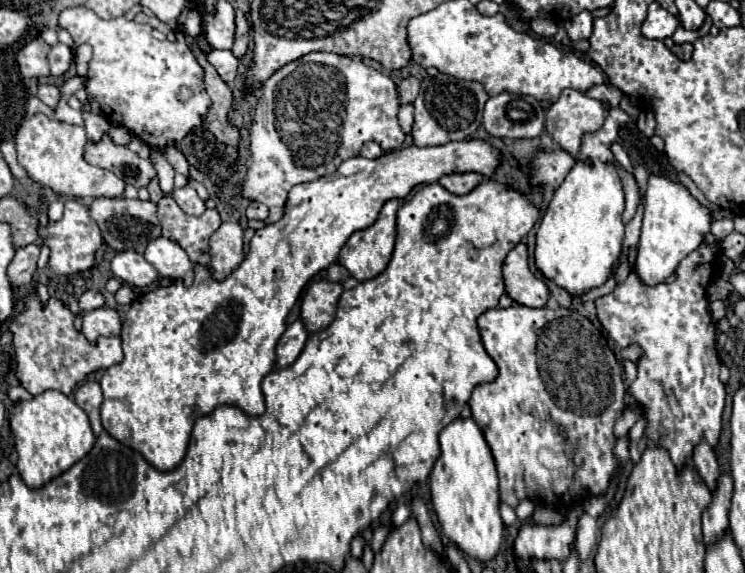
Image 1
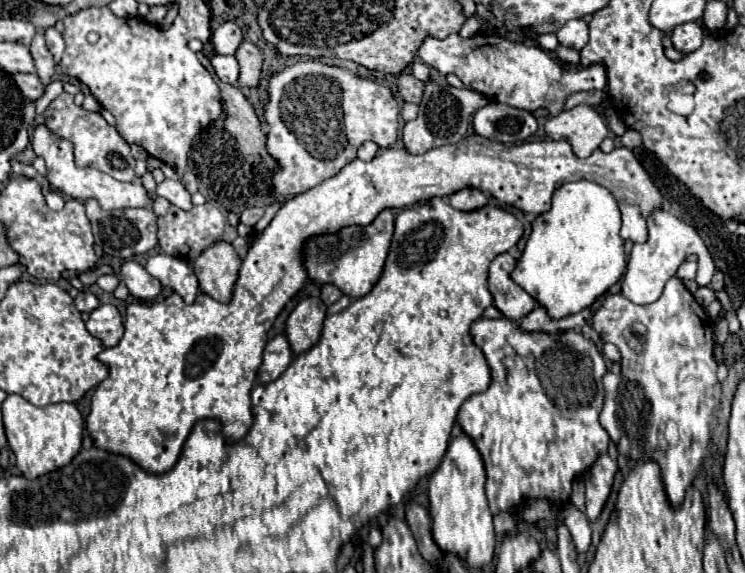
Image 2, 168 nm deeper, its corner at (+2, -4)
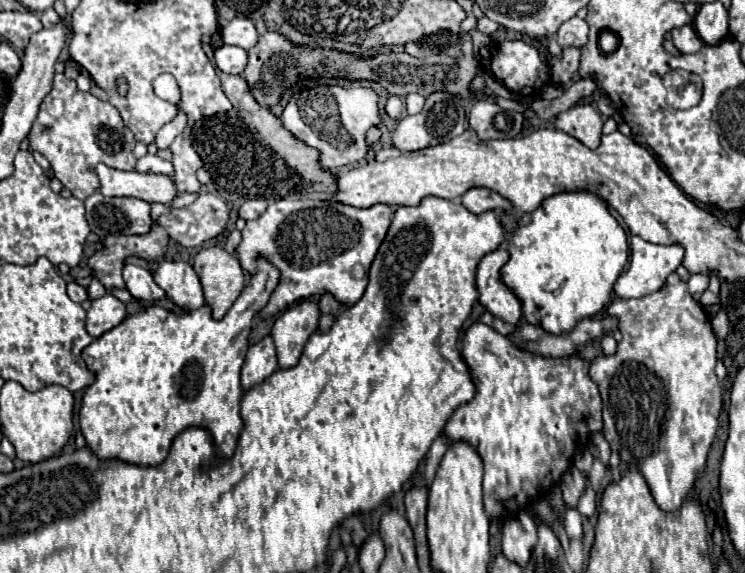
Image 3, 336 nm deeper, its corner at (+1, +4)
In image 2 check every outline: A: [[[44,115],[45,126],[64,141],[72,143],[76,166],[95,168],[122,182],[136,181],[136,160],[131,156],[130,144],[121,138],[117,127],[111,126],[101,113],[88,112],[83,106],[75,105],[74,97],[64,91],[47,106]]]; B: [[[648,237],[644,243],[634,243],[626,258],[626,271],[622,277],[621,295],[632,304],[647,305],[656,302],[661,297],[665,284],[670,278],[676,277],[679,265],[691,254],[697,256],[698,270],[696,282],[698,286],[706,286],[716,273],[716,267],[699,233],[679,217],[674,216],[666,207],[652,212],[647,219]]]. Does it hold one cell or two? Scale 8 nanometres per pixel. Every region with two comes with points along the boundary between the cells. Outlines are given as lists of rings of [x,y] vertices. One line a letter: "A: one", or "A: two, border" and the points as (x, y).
A: one
B: one

